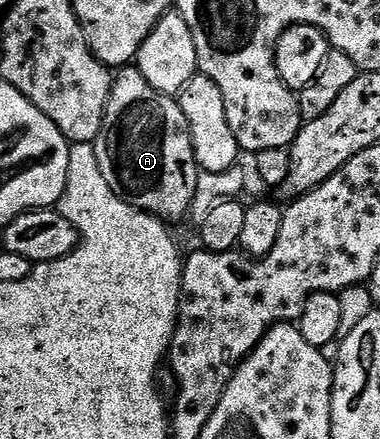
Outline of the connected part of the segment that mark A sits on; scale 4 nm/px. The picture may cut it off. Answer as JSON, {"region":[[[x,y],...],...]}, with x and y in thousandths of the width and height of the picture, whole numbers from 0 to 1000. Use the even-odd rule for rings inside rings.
{"region":[[[358,153],[308,159],[268,296],[242,328],[263,390],[274,390],[274,408],[284,408],[284,426],[295,426],[295,435],[305,435],[305,444],[316,444],[316,453],[347,472],[439,508],[461,508],[508,478],[526,387],[505,335],[495,271],[484,271],[484,253],[468,241],[466,228],[450,214],[411,207],[411,198],[400,198]]]}

